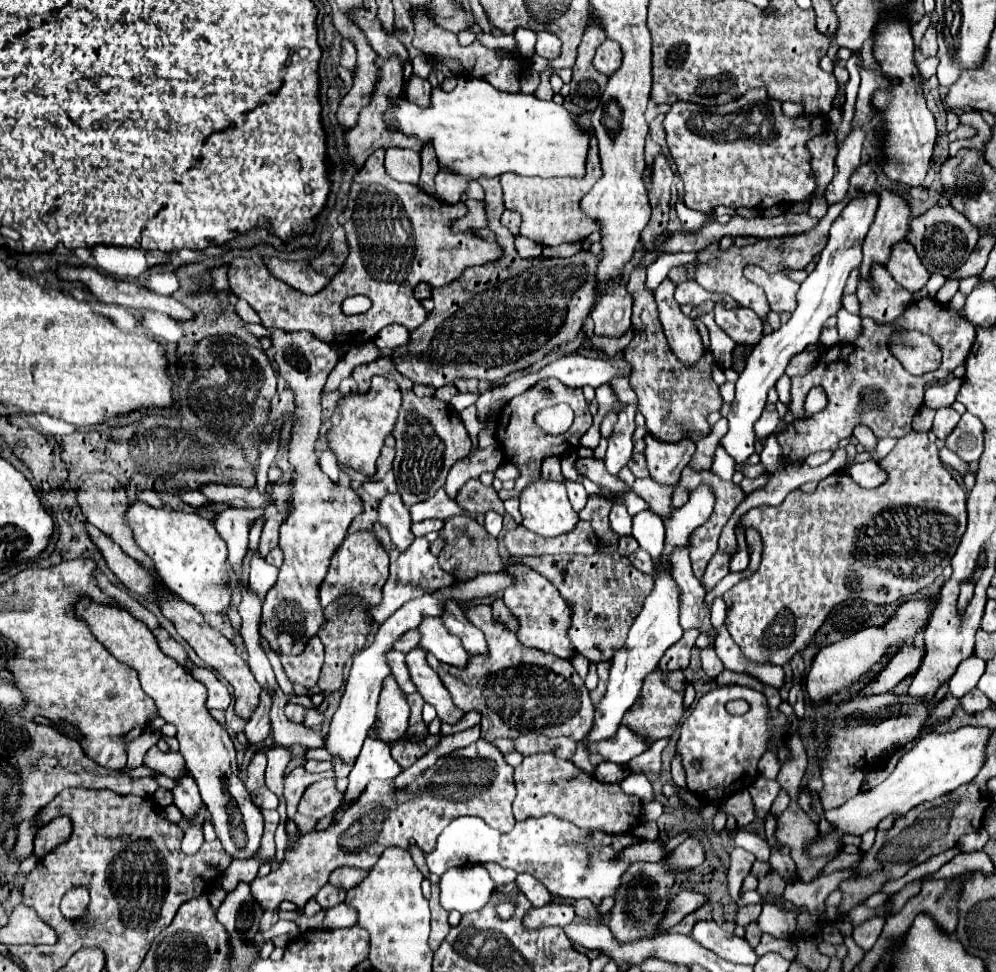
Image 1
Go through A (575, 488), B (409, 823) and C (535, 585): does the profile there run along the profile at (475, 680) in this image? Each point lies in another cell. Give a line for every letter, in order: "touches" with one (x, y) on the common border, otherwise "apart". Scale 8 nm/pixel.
A: apart
B: touches (487, 739)
C: touches (539, 649)

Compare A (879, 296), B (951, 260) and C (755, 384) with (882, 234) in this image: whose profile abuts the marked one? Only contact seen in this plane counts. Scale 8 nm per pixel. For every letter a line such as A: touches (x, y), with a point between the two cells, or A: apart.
A: touches (870, 268)
B: touches (909, 228)
C: touches (867, 233)

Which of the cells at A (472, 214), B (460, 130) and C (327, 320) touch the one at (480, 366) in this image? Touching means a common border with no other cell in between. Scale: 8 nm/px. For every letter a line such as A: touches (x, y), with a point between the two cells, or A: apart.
A: touches (485, 214)
B: touches (488, 178)
C: touches (473, 266)

